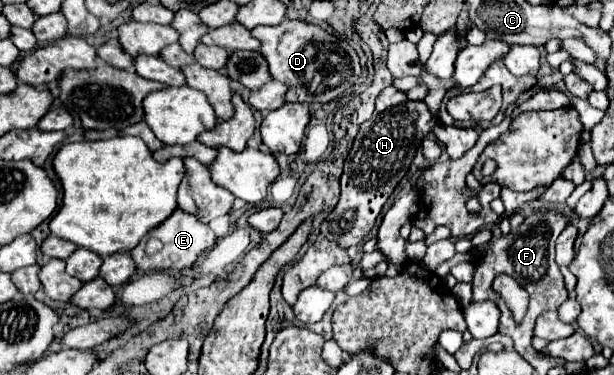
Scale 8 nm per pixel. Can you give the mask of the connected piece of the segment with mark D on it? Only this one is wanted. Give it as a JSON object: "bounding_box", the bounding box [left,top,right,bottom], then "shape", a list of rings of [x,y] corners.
{"bounding_box":[252,19,362,105],"shape":[[[284,19],[280,25],[274,27],[256,27],[252,35],[262,43],[260,53],[270,65],[270,75],[276,81],[288,85],[286,101],[304,105],[330,103],[334,99],[340,99],[362,77],[360,57],[356,49],[346,39],[326,33],[318,25]]]}

